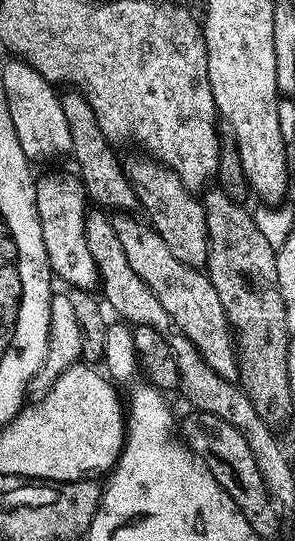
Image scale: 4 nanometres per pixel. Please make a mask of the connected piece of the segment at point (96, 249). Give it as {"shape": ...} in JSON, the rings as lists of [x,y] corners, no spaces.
{"shape":[[[105,215],[98,216],[95,220],[94,217],[87,219],[86,237],[89,249],[92,250],[94,259],[98,261],[98,271],[104,288],[106,284],[106,296],[111,306],[123,316],[119,317],[134,326],[147,324],[160,333],[169,333],[169,328],[172,328],[172,319],[168,310],[164,310],[160,298],[142,281],[140,274],[136,274],[136,270],[132,270],[132,266],[128,264],[124,246],[120,246],[120,238],[116,238],[116,230],[111,226],[109,219]]]}

